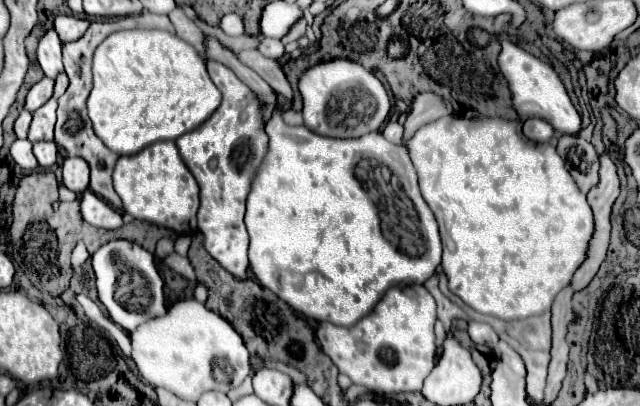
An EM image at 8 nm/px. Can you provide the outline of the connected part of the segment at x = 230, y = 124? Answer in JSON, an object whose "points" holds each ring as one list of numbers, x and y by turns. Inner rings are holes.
{"points":[[210,61,208,73,214,85,222,91,222,103,214,115,196,131,184,133,176,139,180,155,200,185,198,229,204,235,206,251,224,265,236,279,248,279,248,233,244,225,246,199,258,167,268,149,268,135,264,131,262,103,228,67]]}

